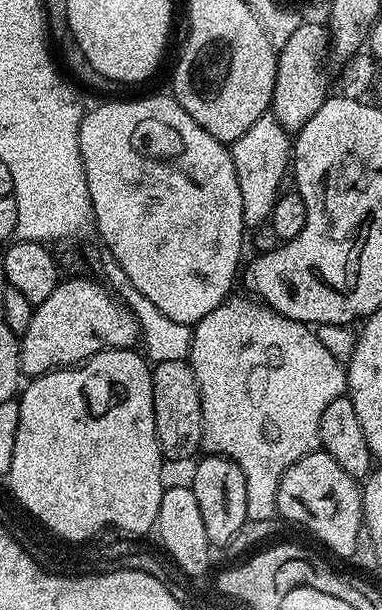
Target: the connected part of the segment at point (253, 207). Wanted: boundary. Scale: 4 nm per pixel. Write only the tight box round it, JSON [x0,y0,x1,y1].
[230,114,293,229]

